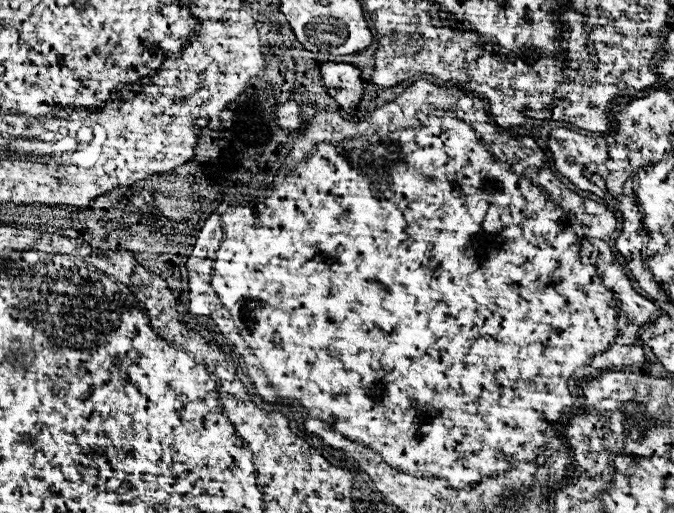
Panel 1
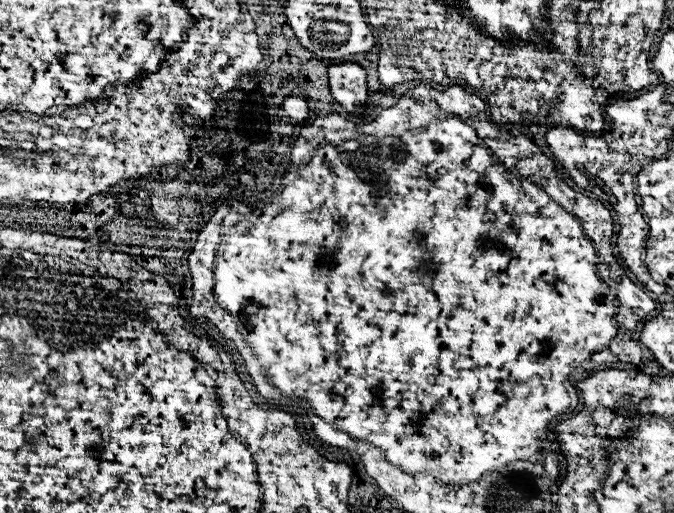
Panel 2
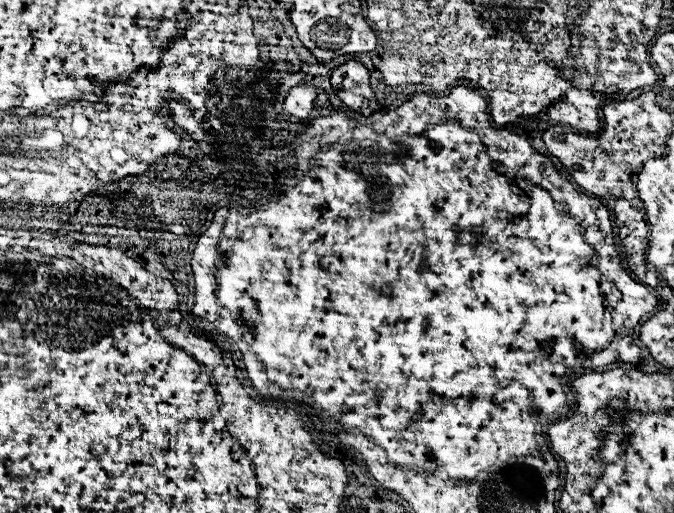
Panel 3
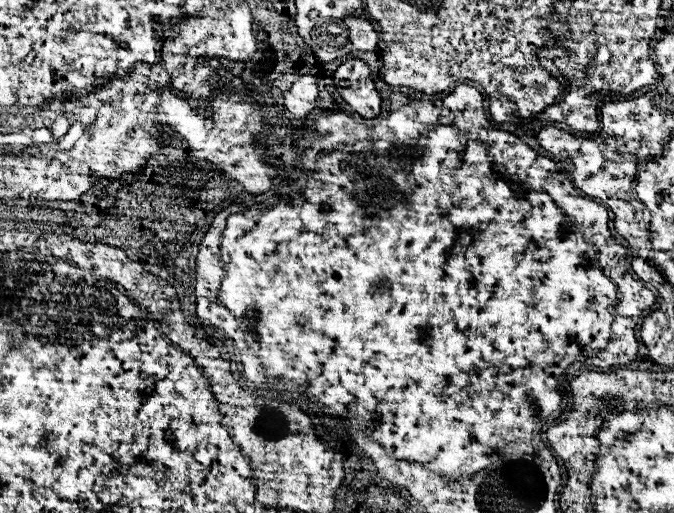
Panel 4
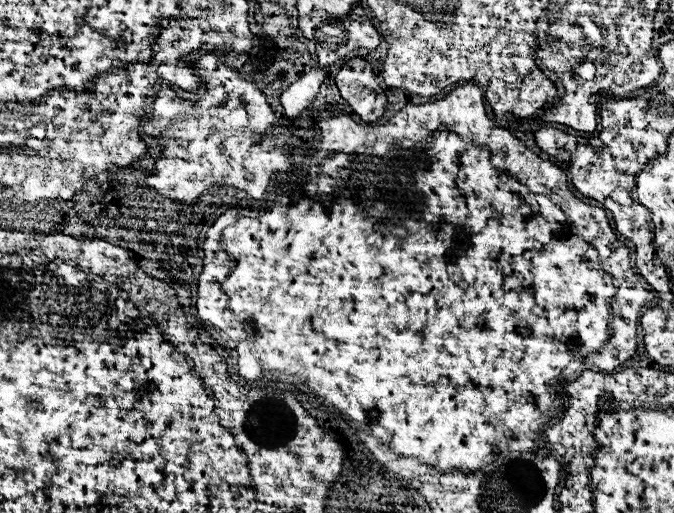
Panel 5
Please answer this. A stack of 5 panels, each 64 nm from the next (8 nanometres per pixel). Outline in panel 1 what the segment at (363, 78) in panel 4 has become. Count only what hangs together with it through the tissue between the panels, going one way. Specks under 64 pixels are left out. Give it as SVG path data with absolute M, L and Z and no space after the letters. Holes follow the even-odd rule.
M324 62L322 64L322 82L328 88L330 96L338 102L338 106L354 114L364 88L362 88L362 70L352 66L352 64L334 64L334 62Z

